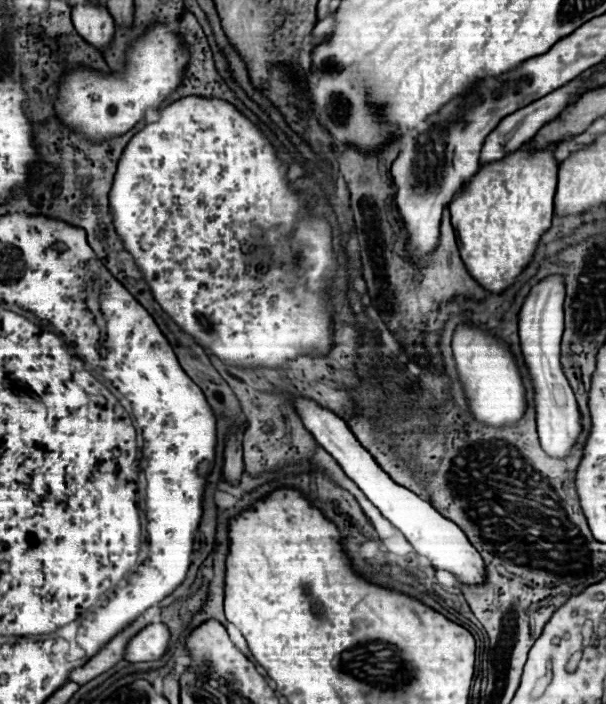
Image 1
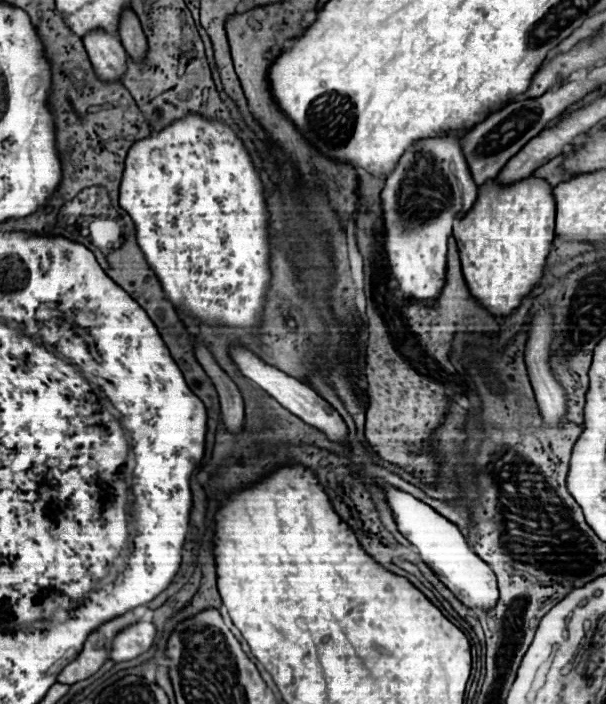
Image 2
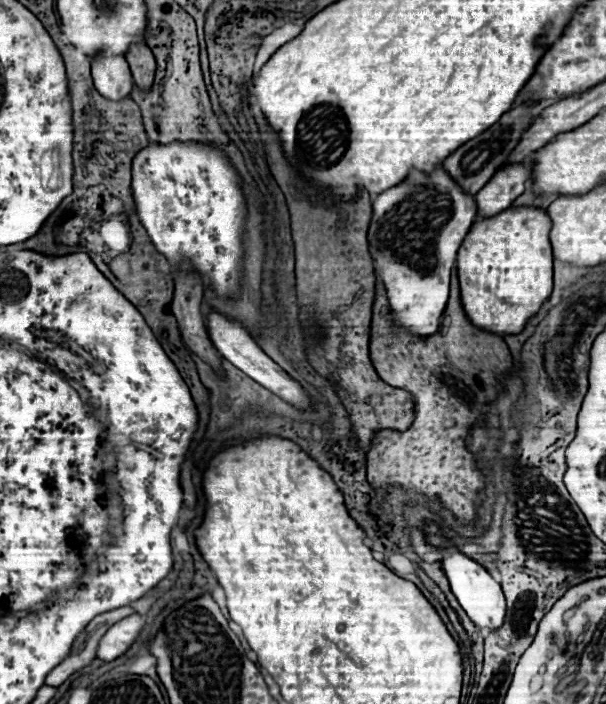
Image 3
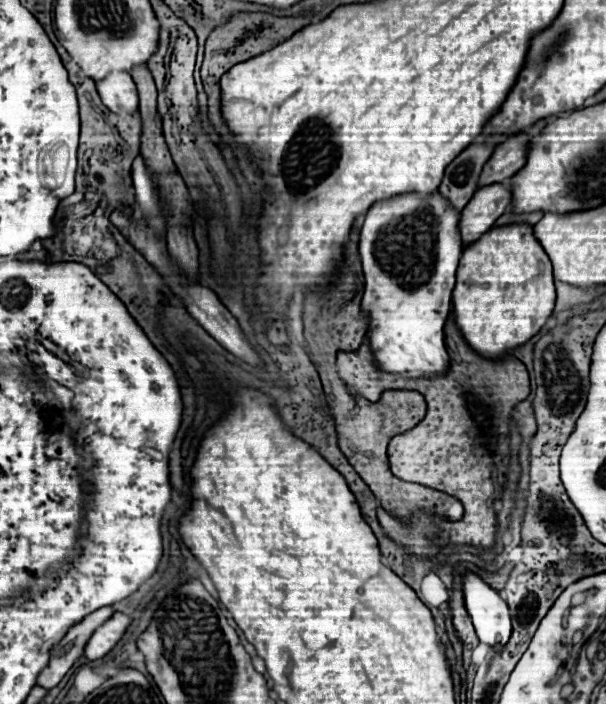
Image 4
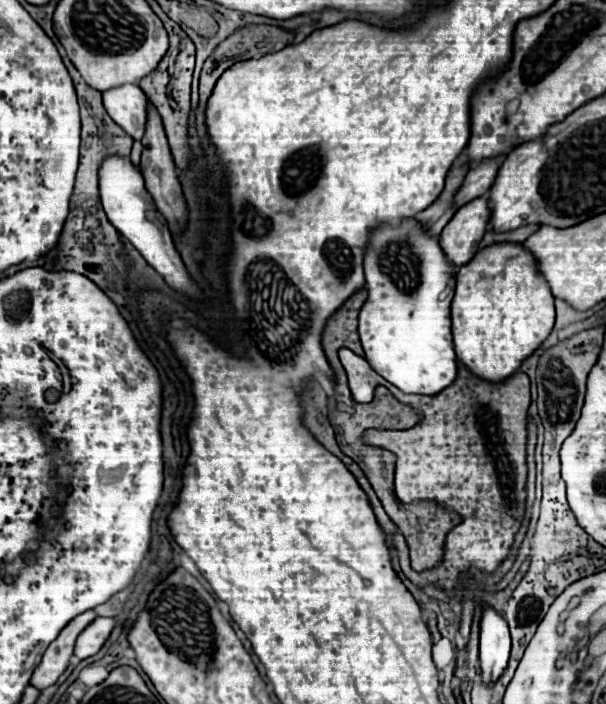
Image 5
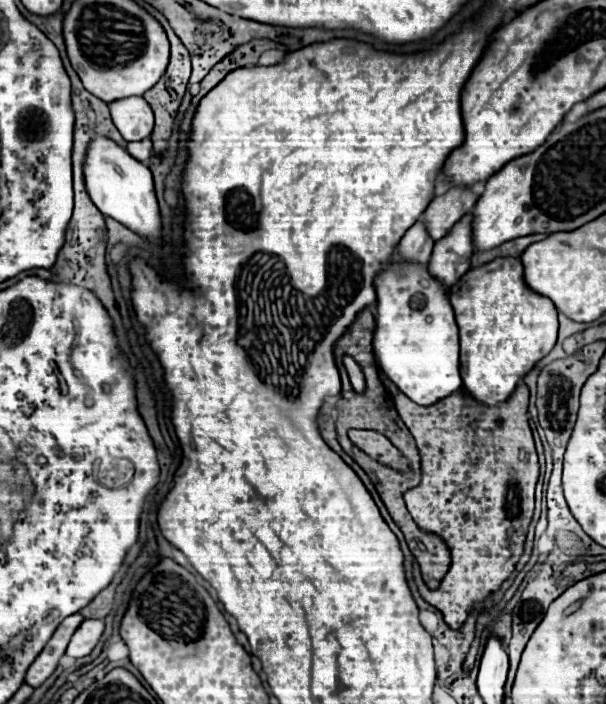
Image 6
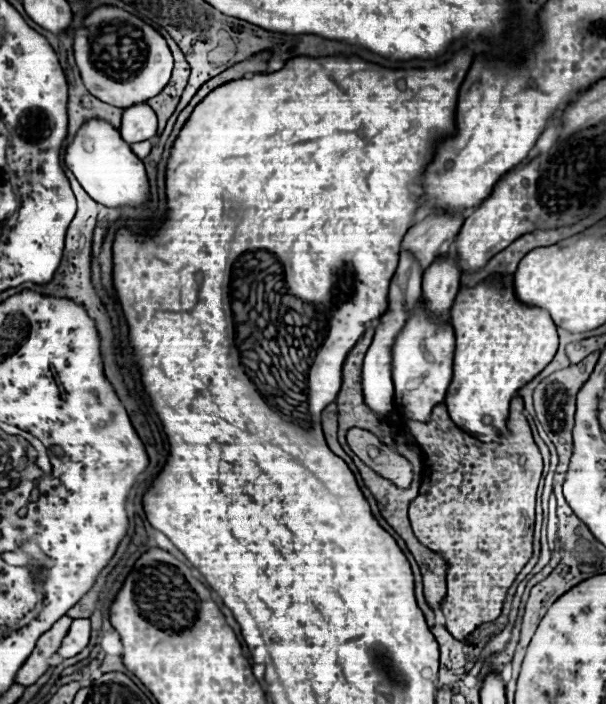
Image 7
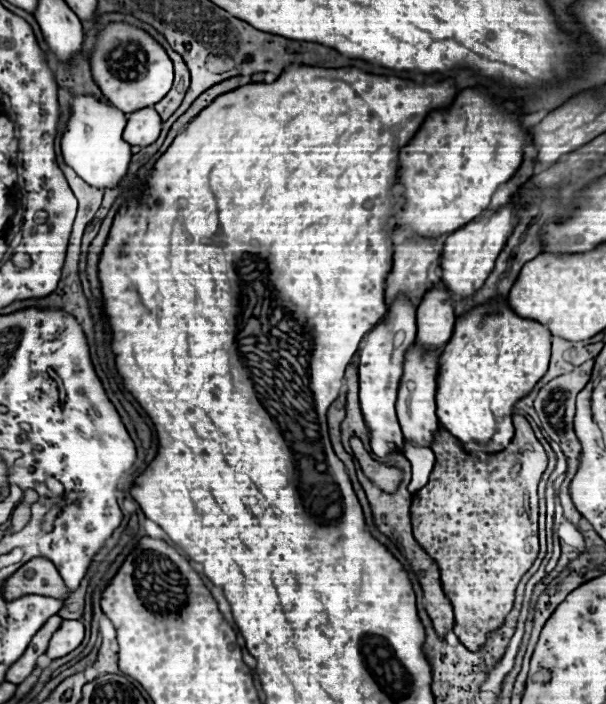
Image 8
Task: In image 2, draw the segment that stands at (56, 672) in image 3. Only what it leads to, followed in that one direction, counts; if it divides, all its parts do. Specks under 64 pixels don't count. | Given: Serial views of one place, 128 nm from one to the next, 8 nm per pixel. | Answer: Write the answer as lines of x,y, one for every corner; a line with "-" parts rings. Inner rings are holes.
138,606
136,610
130,610
128,614
122,614
120,618
112,618
112,622
106,622
104,626
98,626
96,632
92,632
86,642
82,652
76,656
76,660
72,660
60,674
58,680
60,684
74,684
78,680
84,680
88,676
92,676
106,660
108,660
108,650
110,650
110,642
112,638
126,626
142,620
146,616
146,608

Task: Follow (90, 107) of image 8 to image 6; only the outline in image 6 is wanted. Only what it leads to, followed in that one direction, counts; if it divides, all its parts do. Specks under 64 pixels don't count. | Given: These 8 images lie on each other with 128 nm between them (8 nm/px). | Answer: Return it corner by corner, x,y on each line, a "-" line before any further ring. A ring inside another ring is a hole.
92,138
92,146
88,146
88,158
84,158
84,182
92,202
102,214
122,222
136,234
158,242
160,214
152,172
148,166
132,158
124,146
116,146
116,142
112,142
110,138

